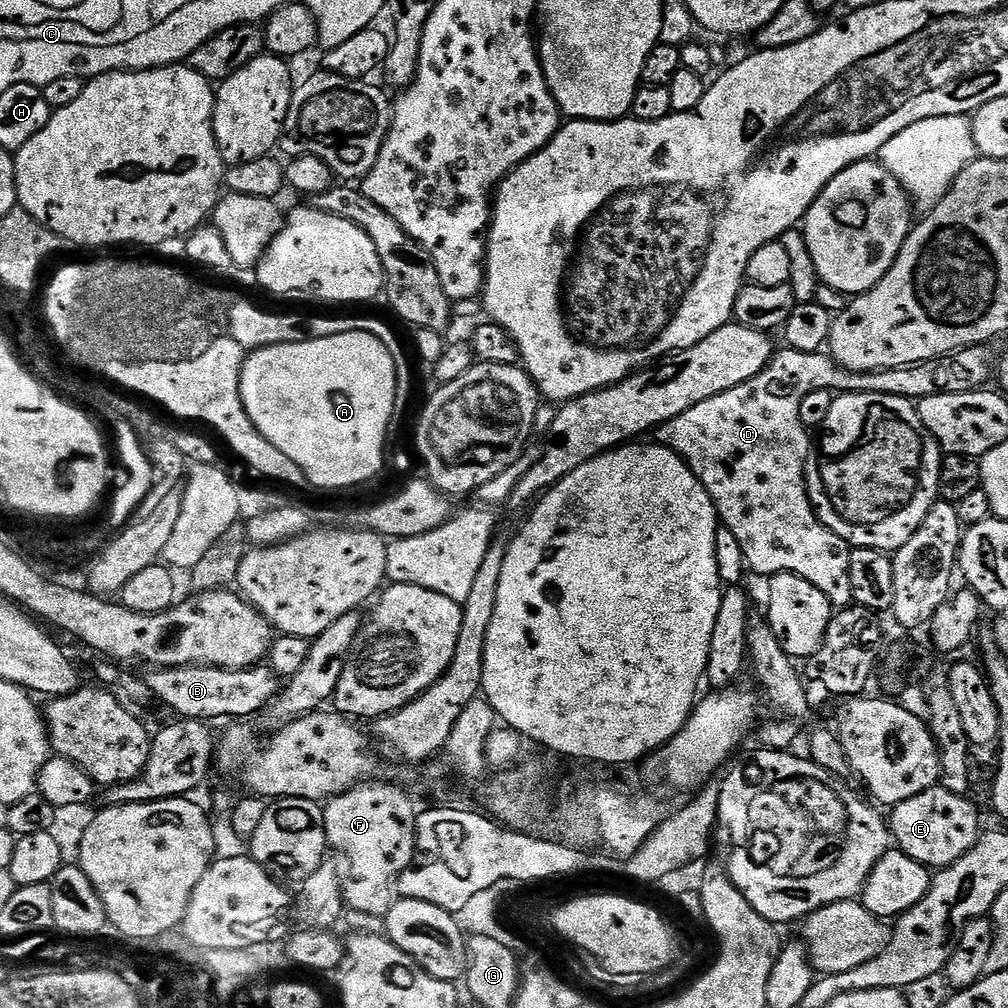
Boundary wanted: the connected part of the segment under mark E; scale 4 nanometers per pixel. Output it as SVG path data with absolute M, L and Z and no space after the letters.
M937 786L895 805L891 809L892 820L890 816L890 836L895 847L929 870L948 868L958 862L982 835L980 812L968 800L967 795Z

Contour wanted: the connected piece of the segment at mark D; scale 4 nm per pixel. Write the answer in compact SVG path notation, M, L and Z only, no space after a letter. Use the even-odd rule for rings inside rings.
M977 346L974 348L962 348L959 352L953 352L950 356L942 356L939 360L927 360L924 364L912 364L908 368L881 368L878 372L851 372L846 370L841 364L836 363L831 355L825 354L823 351L818 352L799 352L790 347L785 347L784 352L777 351L772 357L772 361L763 368L762 371L754 378L750 378L745 384L734 386L730 390L718 393L714 398L706 398L706 402L698 402L698 406L694 406L690 410L686 410L682 414L678 414L674 418L667 420L665 424L661 424L655 429L655 443L662 445L670 452L677 452L683 460L690 466L692 473L700 480L700 485L707 490L710 498L716 507L716 515L719 523L730 530L730 534L734 534L734 538L738 538L738 542L742 546L742 554L744 555L744 563L749 569L752 568L758 575L763 578L771 578L789 572L798 578L806 578L806 582L810 582L814 586L818 586L818 590L822 590L822 594L826 594L826 598L832 603L833 609L839 610L847 608L853 603L852 591L850 590L850 554L852 548L838 534L834 534L826 525L820 523L819 516L816 515L816 509L812 506L812 500L808 497L808 481L806 473L808 471L808 461L812 444L808 441L810 436L809 429L805 428L800 411L802 410L802 398L806 398L806 394L810 394L814 390L822 390L827 388L841 392L877 392L878 394L890 394L891 396L905 396L907 400L919 402L933 396L939 392L975 392L983 389L988 379L994 376L994 356L992 360L991 347Z

